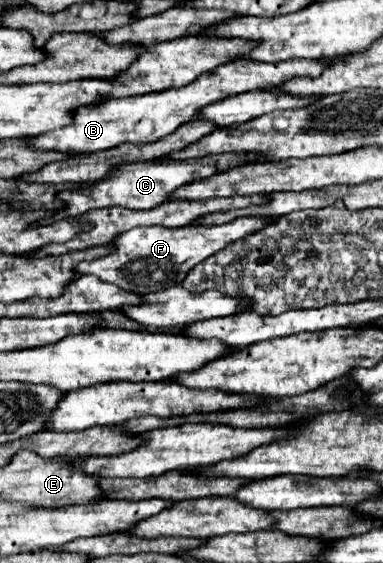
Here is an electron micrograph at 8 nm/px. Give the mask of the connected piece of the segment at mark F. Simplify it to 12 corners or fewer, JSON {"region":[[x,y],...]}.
{"region":[[275,217],[137,227],[79,275],[149,293]]}

